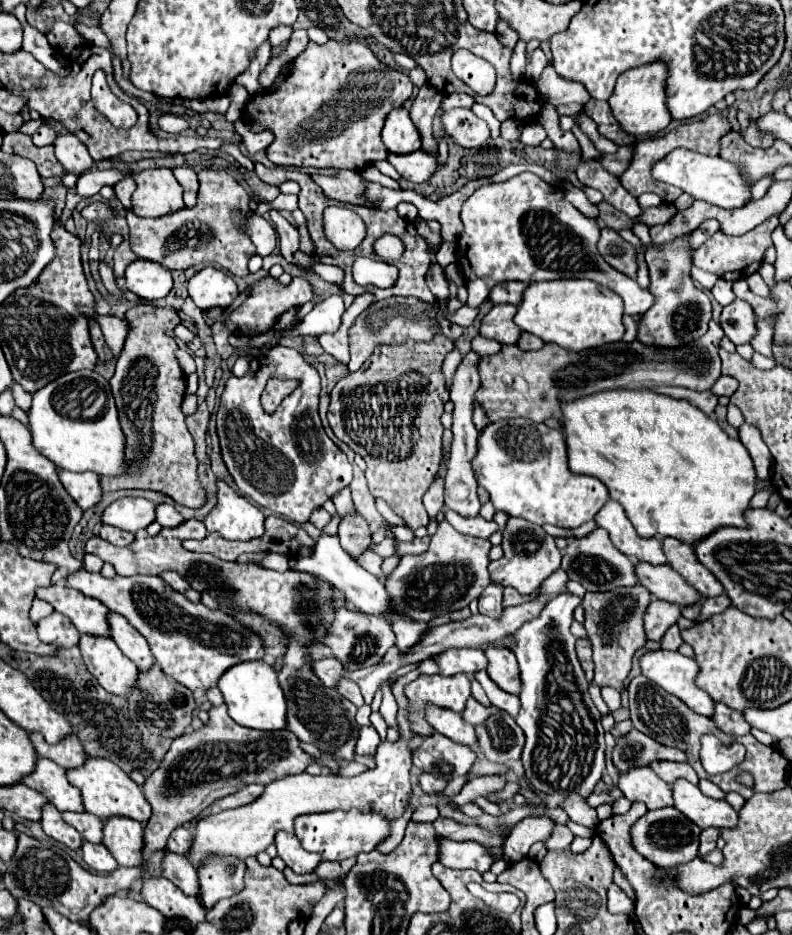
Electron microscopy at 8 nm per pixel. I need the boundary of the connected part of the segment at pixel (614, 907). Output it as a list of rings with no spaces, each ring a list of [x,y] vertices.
[[[611,884],[609,888],[607,888],[607,896],[609,896],[609,902],[607,902],[607,910],[609,912],[625,912],[625,914],[631,914],[631,910],[633,910],[633,902],[625,896],[625,892],[619,888],[619,886],[615,886],[615,884]]]

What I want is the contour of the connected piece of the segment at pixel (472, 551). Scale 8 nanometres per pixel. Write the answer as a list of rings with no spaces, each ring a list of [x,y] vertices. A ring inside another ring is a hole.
[[[443,520],[431,538],[431,546],[421,556],[403,556],[395,572],[385,582],[393,596],[393,606],[405,616],[429,622],[439,614],[449,614],[469,606],[491,584],[489,576],[491,542],[459,534],[447,520]]]

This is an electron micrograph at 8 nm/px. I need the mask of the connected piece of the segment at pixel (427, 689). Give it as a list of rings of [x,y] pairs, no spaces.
[[[465,674],[457,676],[421,676],[405,686],[405,696],[409,700],[407,716],[409,726],[417,736],[431,736],[435,730],[425,720],[425,706],[433,704],[453,712],[463,712],[465,702],[471,696],[469,678]]]

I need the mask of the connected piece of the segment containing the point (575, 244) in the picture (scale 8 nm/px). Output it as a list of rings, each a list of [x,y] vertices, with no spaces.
[[[523,172],[507,182],[487,184],[467,198],[461,210],[463,232],[457,240],[457,264],[469,290],[467,306],[481,306],[495,284],[507,280],[541,282],[559,278],[587,278],[617,292],[625,302],[625,314],[645,314],[655,298],[633,278],[609,268],[597,256],[599,226],[563,198],[563,192],[539,176]]]

